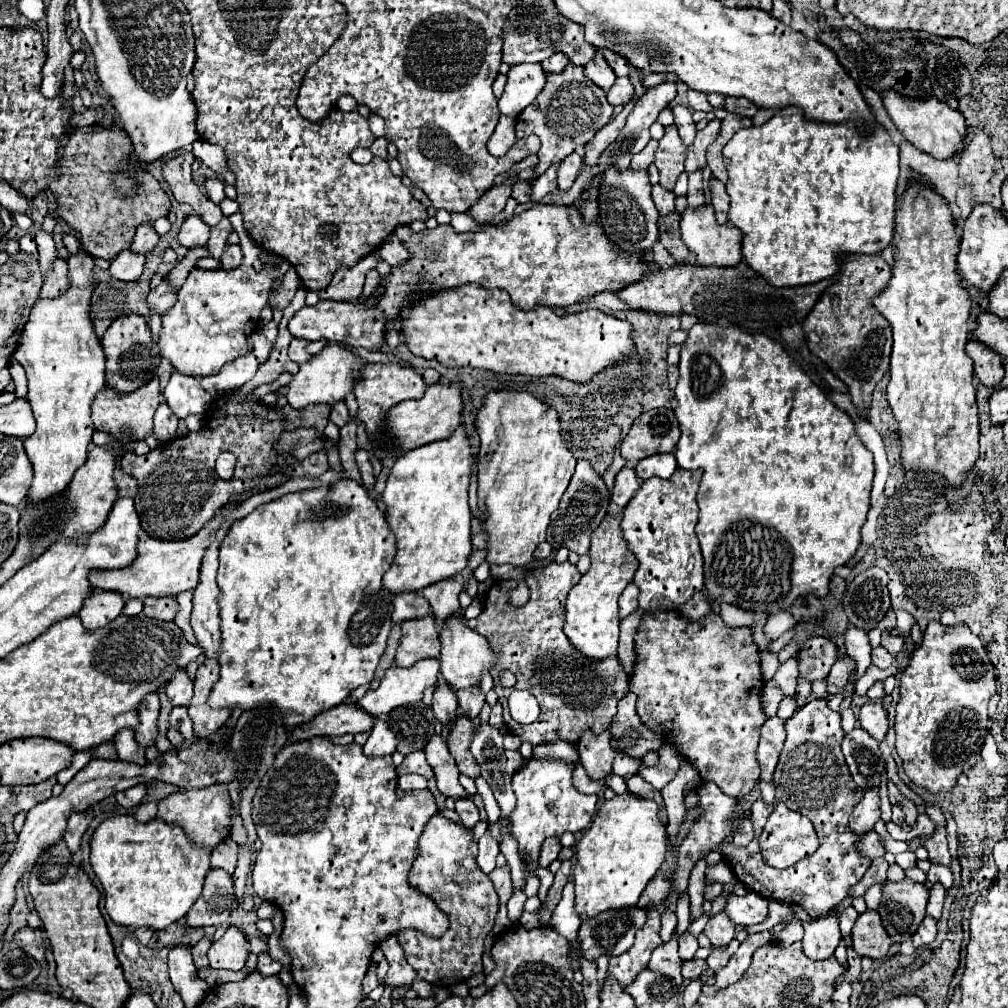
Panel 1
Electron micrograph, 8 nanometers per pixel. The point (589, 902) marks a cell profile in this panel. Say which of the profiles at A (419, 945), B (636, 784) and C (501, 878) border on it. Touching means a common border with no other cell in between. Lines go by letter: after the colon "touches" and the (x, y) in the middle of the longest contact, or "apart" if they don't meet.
A: apart
B: touches (641, 797)
C: apart

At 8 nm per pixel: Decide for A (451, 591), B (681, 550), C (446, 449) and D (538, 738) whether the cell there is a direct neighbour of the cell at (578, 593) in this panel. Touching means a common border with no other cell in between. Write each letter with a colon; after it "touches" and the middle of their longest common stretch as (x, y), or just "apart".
A: apart
B: touches (629, 549)
C: apart
D: touches (568, 638)

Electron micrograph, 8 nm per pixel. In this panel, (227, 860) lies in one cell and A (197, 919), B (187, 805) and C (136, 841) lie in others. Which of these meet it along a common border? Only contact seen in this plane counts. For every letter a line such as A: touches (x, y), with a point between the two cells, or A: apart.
A: touches (222, 870)
B: touches (220, 842)
C: touches (209, 859)

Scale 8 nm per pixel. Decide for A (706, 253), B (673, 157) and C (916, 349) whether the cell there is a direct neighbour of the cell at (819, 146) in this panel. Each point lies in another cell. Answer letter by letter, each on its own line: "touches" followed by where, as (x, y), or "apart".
A: touches (742, 238)
B: apart
C: touches (895, 212)

